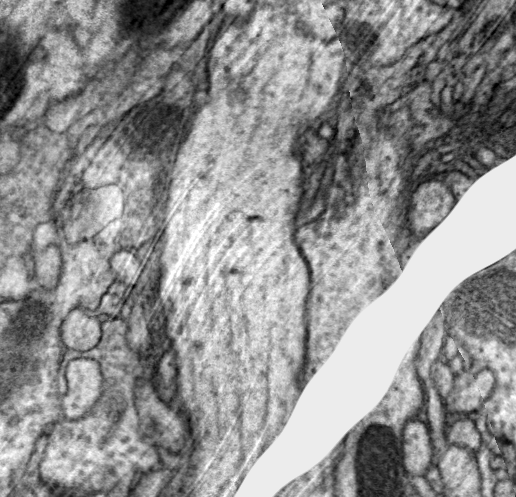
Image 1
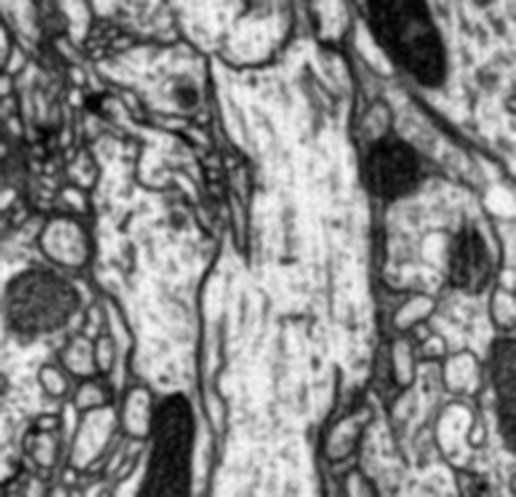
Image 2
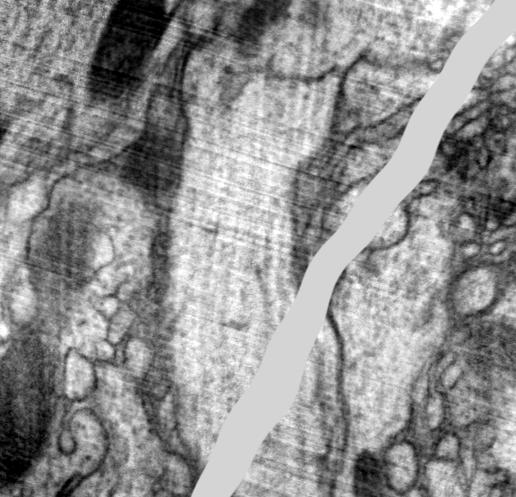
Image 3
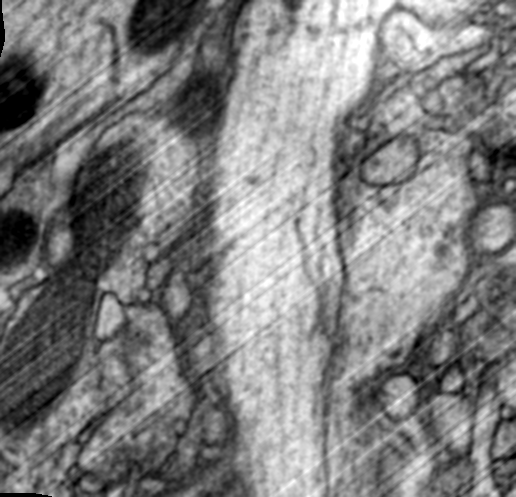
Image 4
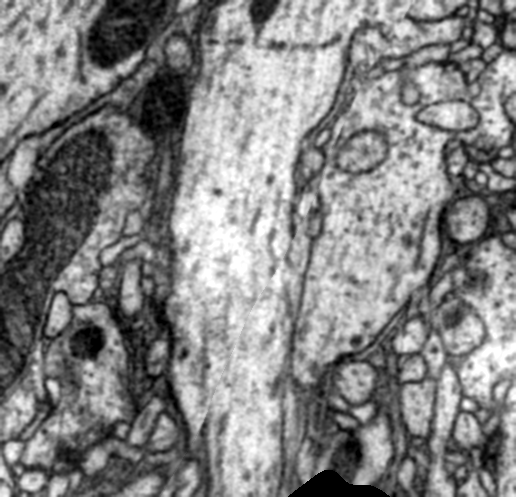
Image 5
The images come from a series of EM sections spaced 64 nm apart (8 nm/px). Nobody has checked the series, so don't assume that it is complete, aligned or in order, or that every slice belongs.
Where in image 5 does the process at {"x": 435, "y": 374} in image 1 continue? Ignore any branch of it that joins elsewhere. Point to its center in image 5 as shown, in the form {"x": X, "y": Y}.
{"x": 411, "y": 338}

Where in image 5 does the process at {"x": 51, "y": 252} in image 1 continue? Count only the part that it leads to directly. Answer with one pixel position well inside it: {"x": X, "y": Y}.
{"x": 12, "y": 240}

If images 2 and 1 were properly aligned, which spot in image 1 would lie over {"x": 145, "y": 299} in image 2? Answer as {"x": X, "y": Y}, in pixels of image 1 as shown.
{"x": 365, "y": 291}

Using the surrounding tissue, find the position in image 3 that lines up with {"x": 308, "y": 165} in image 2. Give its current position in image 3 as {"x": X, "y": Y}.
{"x": 233, "y": 172}

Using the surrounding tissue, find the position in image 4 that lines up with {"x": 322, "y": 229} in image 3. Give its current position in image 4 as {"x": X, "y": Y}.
{"x": 360, "y": 179}

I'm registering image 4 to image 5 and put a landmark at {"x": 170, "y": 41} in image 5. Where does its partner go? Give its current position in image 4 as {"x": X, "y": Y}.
{"x": 205, "y": 36}

